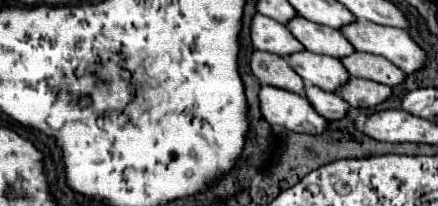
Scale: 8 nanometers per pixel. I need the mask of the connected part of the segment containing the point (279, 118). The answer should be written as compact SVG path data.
M261 86L259 108L271 126L281 126L285 130L303 134L321 134L327 130L327 120L313 110L305 96L281 88Z

